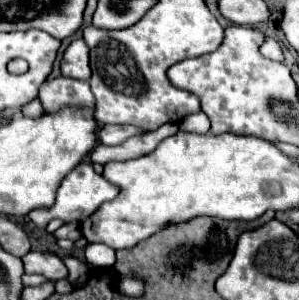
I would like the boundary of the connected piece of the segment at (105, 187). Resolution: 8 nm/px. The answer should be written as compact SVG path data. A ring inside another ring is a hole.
M85 159L85 161L81 161L71 173L67 173L67 177L63 179L63 183L59 185L55 205L49 207L49 209L35 209L35 211L31 211L31 213L29 213L29 219L31 219L39 229L45 229L51 219L63 219L65 223L83 221L83 219L89 217L95 209L99 209L101 203L115 199L117 193L119 193L119 187L111 185L109 181L105 181L103 175L97 175L97 173L93 171L93 167L91 167L91 161Z

